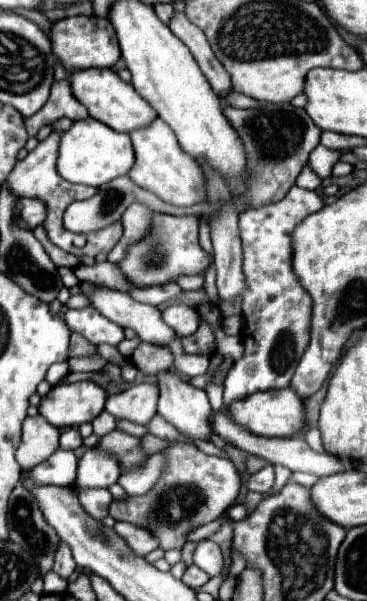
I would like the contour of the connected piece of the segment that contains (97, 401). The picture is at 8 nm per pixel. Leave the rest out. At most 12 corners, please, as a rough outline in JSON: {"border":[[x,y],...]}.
{"border":[[92,381],[56,385],[40,415],[56,427],[90,423],[108,391]]}

